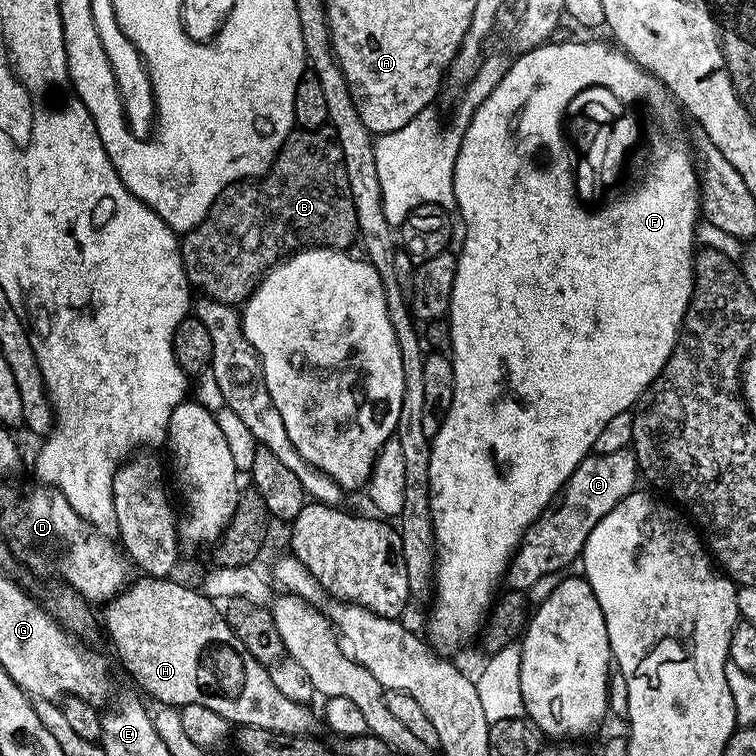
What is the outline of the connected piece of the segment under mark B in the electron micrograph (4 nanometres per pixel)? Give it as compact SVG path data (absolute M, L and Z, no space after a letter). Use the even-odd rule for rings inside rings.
M309 128L293 130L284 139L280 153L264 175L238 184L227 184L210 206L208 217L197 228L183 233L180 257L184 259L188 283L193 289L201 288L207 299L240 306L252 295L264 273L293 252L306 248L348 250L355 240L358 240L356 207L350 194L340 143L331 131Z

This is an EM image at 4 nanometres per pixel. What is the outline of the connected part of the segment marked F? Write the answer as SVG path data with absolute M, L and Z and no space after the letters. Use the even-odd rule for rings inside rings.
M568 40L565 44L556 44L557 42L549 42L541 44L538 48L531 48L528 52L520 52L517 60L514 59L509 63L508 71L505 72L502 82L498 82L498 86L494 86L494 90L490 94L490 98L486 98L482 102L482 106L478 106L478 110L472 115L472 121L468 124L467 130L464 131L464 137L460 143L458 150L458 158L454 166L454 198L456 199L456 208L460 216L464 219L464 245L461 246L460 252L456 256L456 273L454 274L454 290L452 291L452 301L448 307L447 322L452 328L452 349L450 351L450 359L452 369L454 370L454 398L450 402L450 410L446 414L444 424L438 430L438 434L431 441L432 450L430 452L430 470L429 470L429 498L430 498L430 514L433 516L433 532L436 539L436 565L434 579L434 599L431 601L432 613L428 616L428 636L431 647L440 654L452 654L448 652L456 652L460 648L460 644L464 644L468 639L475 637L482 628L482 618L489 615L494 601L497 599L498 591L496 587L502 584L505 579L508 564L512 561L512 555L519 548L525 530L537 520L543 512L555 501L560 495L564 482L570 478L570 474L574 474L574 470L578 470L578 466L582 461L590 455L594 441L598 439L598 434L602 434L602 430L606 430L606 422L610 422L610 418L614 418L617 414L629 411L643 396L644 391L652 385L654 380L660 376L660 371L666 366L666 362L670 358L670 354L674 350L676 340L680 336L680 326L684 322L684 315L688 309L688 303L692 297L692 286L694 283L694 249L696 244L696 219L701 219L700 210L700 186L701 177L698 175L698 168L692 165L693 153L686 149L680 148L680 140L676 137L676 120L668 113L668 100L670 104L670 93L659 78L654 74L650 74L642 66L638 66L638 62L631 60L627 52L619 47L604 48L604 44L600 40L592 40L589 44L575 44L574 41ZM632 108L640 111L640 116L644 120L652 120L652 125L648 128L648 140L652 143L652 169L647 172L640 164L628 164L628 156L624 153L623 144L632 144L636 140L636 136L632 133Z

